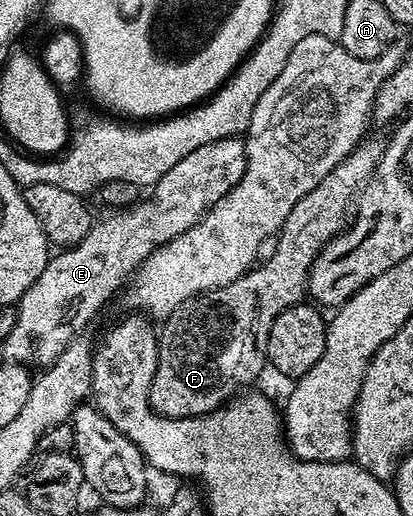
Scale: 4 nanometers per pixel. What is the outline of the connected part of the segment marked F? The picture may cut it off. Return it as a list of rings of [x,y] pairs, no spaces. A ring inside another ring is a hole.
[[[366,139],[347,157],[296,207],[292,207],[292,215],[284,219],[281,229],[276,234],[278,246],[274,254],[261,263],[255,264],[250,272],[240,279],[228,283],[228,287],[213,289],[190,297],[172,315],[167,317],[161,326],[162,338],[156,341],[156,360],[154,374],[150,384],[150,408],[162,417],[203,417],[213,409],[220,409],[239,391],[245,390],[267,368],[266,352],[268,351],[268,331],[272,331],[272,323],[280,311],[299,304],[307,296],[310,268],[316,255],[332,240],[337,233],[346,228],[352,217],[352,206],[361,194],[363,185],[370,180],[382,158],[383,142]]]

